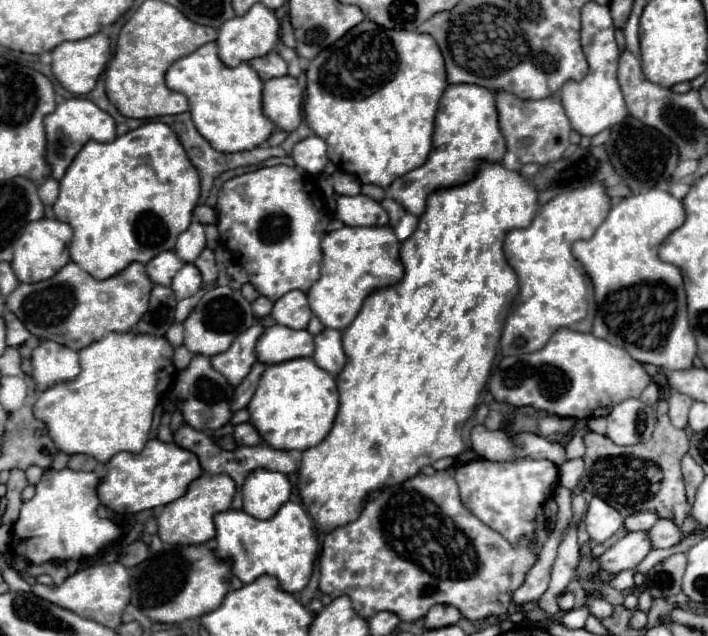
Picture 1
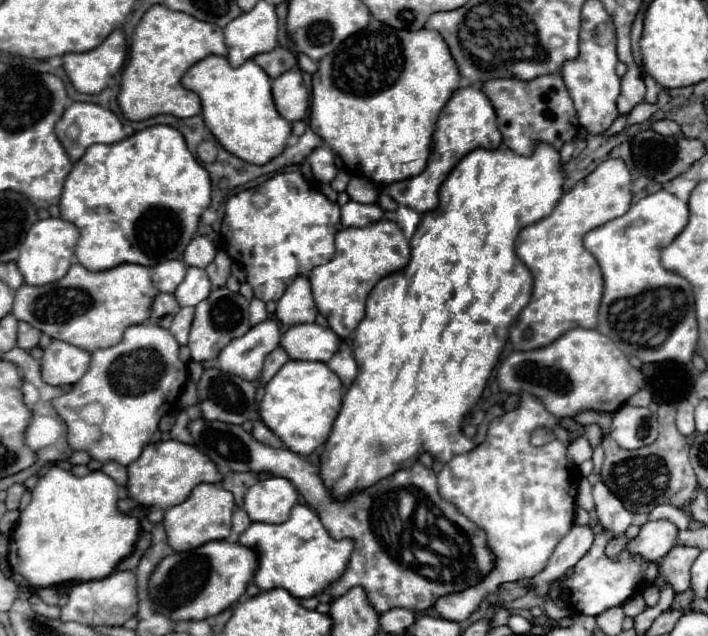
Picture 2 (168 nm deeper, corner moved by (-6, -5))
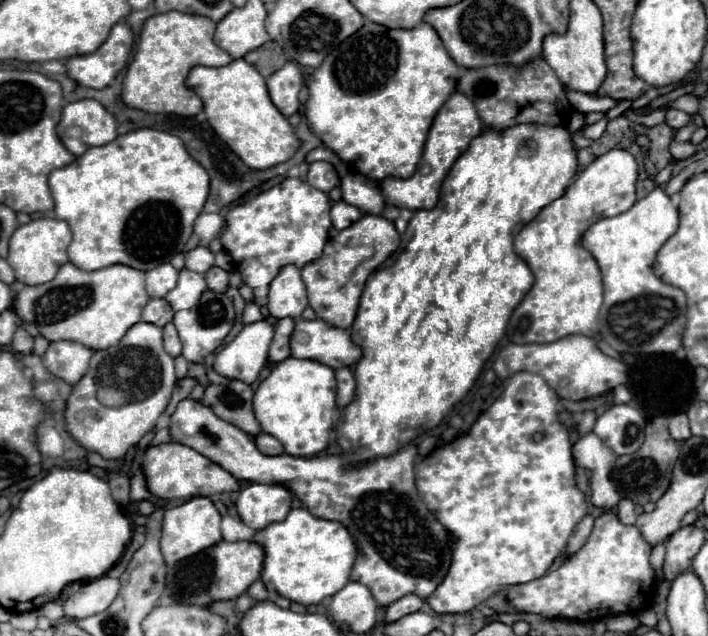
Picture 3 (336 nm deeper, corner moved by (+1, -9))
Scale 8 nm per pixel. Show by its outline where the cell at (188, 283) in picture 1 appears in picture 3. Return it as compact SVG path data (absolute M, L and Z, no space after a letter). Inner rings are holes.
M180 270L180 278L174 290L170 290L166 294L168 304L172 306L172 310L186 310L198 304L202 292L206 290L206 280L202 274L192 272L192 270Z

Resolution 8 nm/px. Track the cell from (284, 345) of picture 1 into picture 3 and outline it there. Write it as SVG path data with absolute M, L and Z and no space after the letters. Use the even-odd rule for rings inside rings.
M320 318L296 320L296 328L290 338L294 358L310 358L330 368L344 368L360 360L360 346L352 344L346 330L332 328Z

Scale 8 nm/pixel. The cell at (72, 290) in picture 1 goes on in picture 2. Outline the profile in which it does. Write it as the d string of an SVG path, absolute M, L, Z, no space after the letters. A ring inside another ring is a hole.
M73 264L59 282L47 286L23 284L15 290L11 314L51 336L87 352L115 346L125 328L143 324L149 318L151 304L159 290L151 282L151 268L139 264L121 264L105 272L89 272L81 264Z

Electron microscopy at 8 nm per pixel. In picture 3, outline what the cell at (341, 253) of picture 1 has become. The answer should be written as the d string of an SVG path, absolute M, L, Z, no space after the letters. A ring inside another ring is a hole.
M364 214L356 224L340 230L338 236L328 240L324 254L302 268L302 280L306 284L308 304L312 306L316 316L336 328L348 330L356 318L366 278L398 248L398 244L400 236L394 224L374 214Z

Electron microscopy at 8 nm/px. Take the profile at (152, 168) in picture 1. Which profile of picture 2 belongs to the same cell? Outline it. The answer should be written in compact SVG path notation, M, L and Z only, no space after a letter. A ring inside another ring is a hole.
M153 126L153 128L147 128L147 130L141 130L141 132L135 132L133 136L121 140L121 142L115 142L115 144L93 144L91 148L87 148L85 156L75 162L73 170L69 172L67 180L65 180L65 186L63 186L63 194L61 194L61 202L59 202L59 208L61 208L61 218L63 220L71 220L79 232L81 232L81 238L77 242L77 248L75 248L75 256L79 260L79 264L83 264L85 268L91 268L91 272L103 272L107 268L113 268L117 264L141 264L141 266L155 266L163 260L171 260L171 258L181 258L185 246L193 240L193 236L197 234L197 224L199 224L199 216L203 214L203 210L209 206L211 202L211 180L209 180L209 172L197 162L197 158L189 152L187 144L185 144L185 138L179 130L171 128L171 126Z

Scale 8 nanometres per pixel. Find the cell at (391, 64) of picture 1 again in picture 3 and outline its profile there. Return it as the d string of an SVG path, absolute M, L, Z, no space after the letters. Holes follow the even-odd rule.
M366 22L362 26L362 30L358 30L356 34L352 34L348 40L344 40L332 54L326 56L326 60L322 62L320 68L316 68L310 76L308 76L308 92L310 92L310 98L304 106L304 114L308 118L308 124L312 128L312 132L330 148L334 150L352 170L372 178L372 180L382 180L386 176L396 176L396 178L410 178L416 170L416 164L422 156L422 148L424 148L424 142L426 142L426 136L428 136L428 130L432 126L432 120L436 116L436 112L440 110L440 106L444 104L444 100L448 100L448 96L456 90L456 80L460 78L460 66L452 60L452 56L448 56L440 36L436 36L436 30L428 24L428 22L422 22L420 26L416 28L410 28L410 30L390 30L390 28L384 28L382 24L376 24L376 22Z

